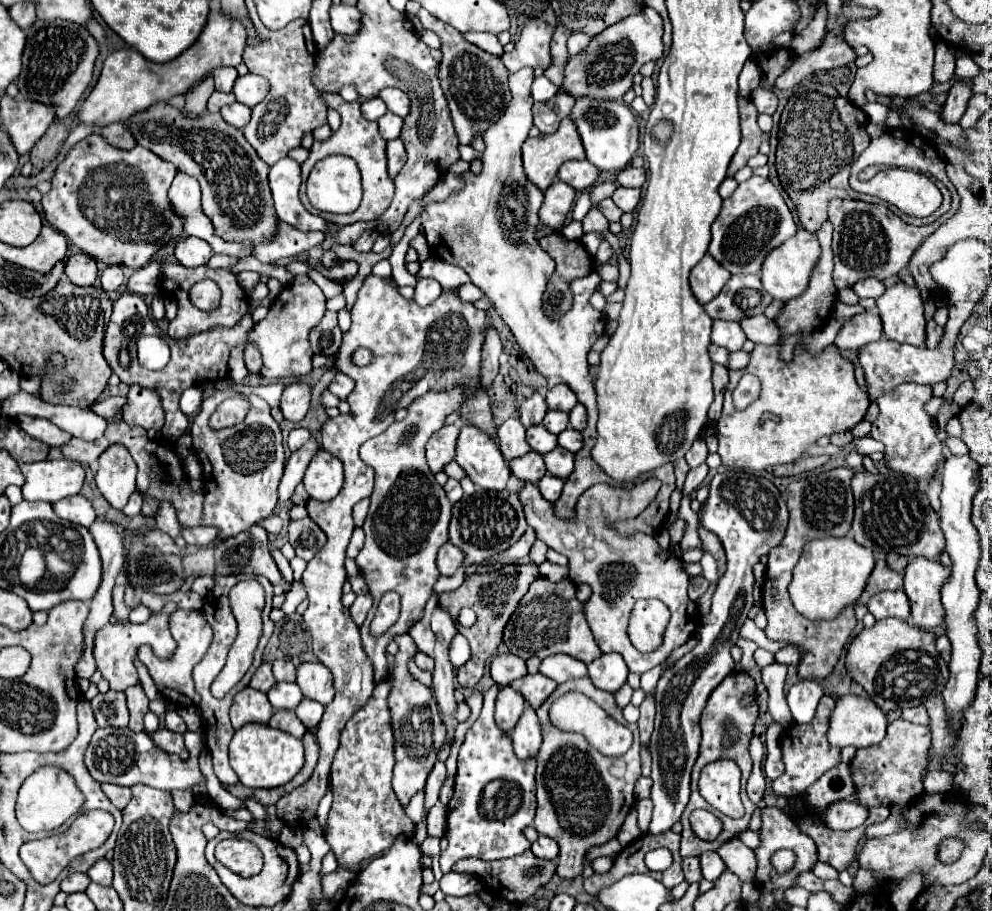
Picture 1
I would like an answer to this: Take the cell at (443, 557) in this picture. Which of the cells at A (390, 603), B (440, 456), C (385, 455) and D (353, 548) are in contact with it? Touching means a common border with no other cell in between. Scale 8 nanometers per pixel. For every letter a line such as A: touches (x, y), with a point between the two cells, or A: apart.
A: apart
B: apart
C: touches (436, 556)
D: apart

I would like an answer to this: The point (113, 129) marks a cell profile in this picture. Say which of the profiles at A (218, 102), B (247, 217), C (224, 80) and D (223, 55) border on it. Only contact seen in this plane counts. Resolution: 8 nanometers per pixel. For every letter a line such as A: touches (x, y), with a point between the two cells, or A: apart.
A: apart
B: touches (130, 132)
C: apart
D: touches (109, 123)

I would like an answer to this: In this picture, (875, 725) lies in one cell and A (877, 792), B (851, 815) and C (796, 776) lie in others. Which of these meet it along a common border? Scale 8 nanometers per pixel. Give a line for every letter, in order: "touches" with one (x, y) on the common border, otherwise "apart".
A: touches (878, 742)
B: apart
C: touches (828, 727)

